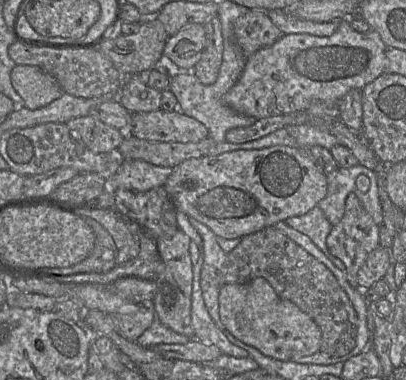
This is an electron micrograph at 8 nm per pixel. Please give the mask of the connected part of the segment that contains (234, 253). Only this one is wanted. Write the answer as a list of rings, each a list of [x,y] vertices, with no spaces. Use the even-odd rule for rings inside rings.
[[[274,225],[241,238],[241,242],[227,254],[219,269],[219,289],[225,284],[243,284],[258,277],[267,280],[279,297],[291,301],[314,320],[321,331],[320,351],[339,357],[347,355],[354,349],[357,340],[358,315],[348,295],[324,264],[276,229]]]

